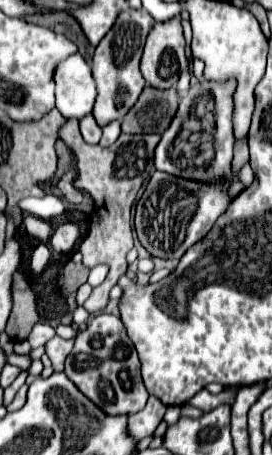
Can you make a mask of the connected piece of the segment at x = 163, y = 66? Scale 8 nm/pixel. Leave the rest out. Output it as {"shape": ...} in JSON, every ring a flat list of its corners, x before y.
{"shape":[[179,19,155,23,141,57,141,75,155,89,175,87,189,59,185,55,185,39]]}

